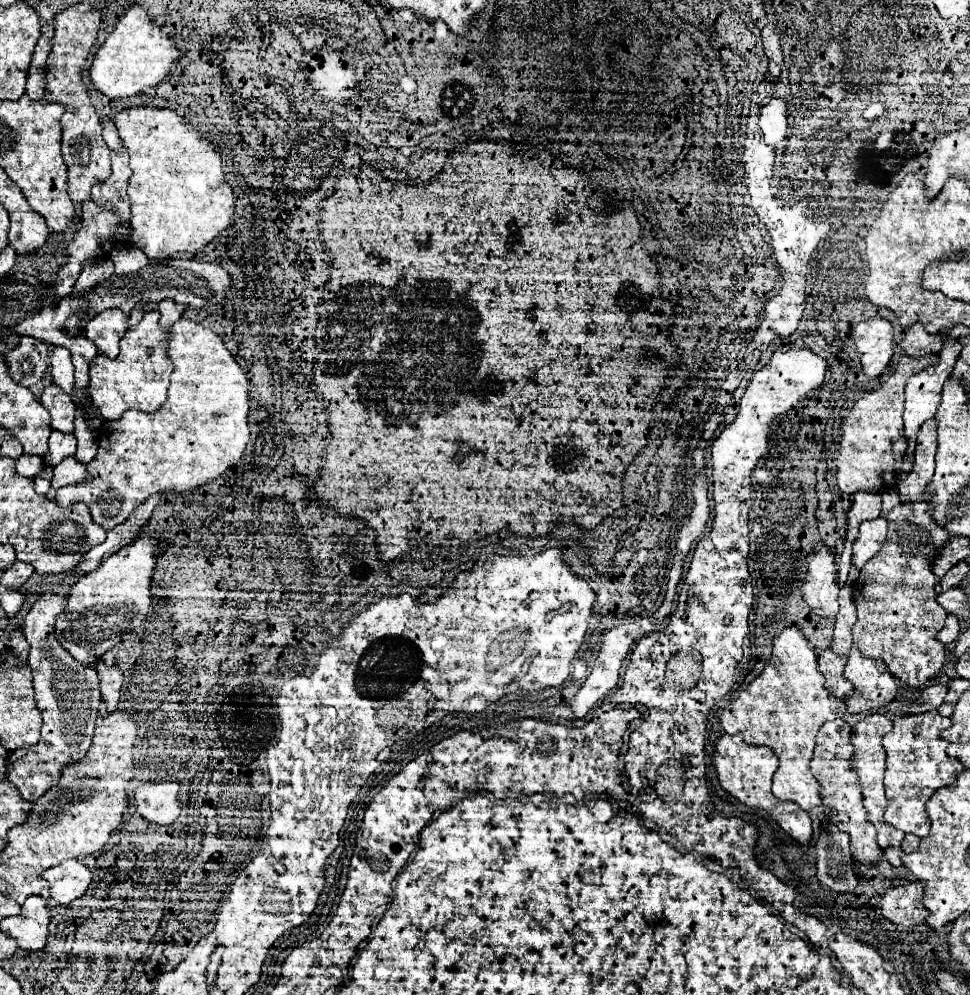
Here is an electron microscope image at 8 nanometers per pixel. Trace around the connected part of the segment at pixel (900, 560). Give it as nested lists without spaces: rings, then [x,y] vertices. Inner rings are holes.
[[[900,503],[890,511],[882,511],[888,521],[888,537],[882,549],[862,567],[858,581],[854,583],[854,603],[858,609],[858,621],[852,627],[852,639],[862,655],[884,659],[888,671],[910,687],[928,685],[946,661],[944,645],[936,641],[936,633],[944,627],[946,611],[936,603],[936,577],[932,573],[932,557],[944,547],[950,535],[944,527],[932,521],[928,503]]]

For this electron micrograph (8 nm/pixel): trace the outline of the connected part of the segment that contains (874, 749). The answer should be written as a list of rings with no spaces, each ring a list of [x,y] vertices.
[[[868,715],[864,717],[862,721],[858,721],[854,725],[854,733],[852,733],[852,747],[854,747],[854,757],[852,757],[852,765],[854,769],[860,773],[860,785],[862,785],[862,797],[864,797],[864,809],[868,811],[870,815],[870,823],[876,827],[878,831],[878,845],[880,847],[890,847],[890,845],[896,845],[900,847],[902,839],[904,839],[904,833],[900,833],[896,827],[884,823],[882,815],[884,815],[884,809],[886,809],[886,797],[884,797],[884,785],[882,785],[882,779],[884,779],[884,759],[886,759],[886,753],[884,753],[884,747],[882,747],[882,737],[892,729],[892,721],[890,717],[886,715]]]

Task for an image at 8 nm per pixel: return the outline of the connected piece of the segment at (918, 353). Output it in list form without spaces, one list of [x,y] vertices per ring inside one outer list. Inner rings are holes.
[[[914,323],[906,331],[900,347],[902,347],[904,355],[908,355],[908,357],[924,357],[924,355],[940,351],[940,337],[926,333],[920,323]]]

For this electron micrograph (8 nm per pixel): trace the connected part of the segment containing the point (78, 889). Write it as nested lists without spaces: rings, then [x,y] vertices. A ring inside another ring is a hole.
[[[78,859],[60,863],[42,875],[50,883],[50,897],[60,897],[60,881],[72,881],[72,901],[82,897],[92,883],[92,873]]]

